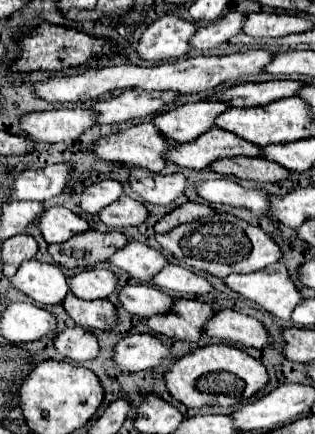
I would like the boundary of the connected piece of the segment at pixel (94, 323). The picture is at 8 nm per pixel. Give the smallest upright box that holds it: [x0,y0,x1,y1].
[63,294,119,330]

